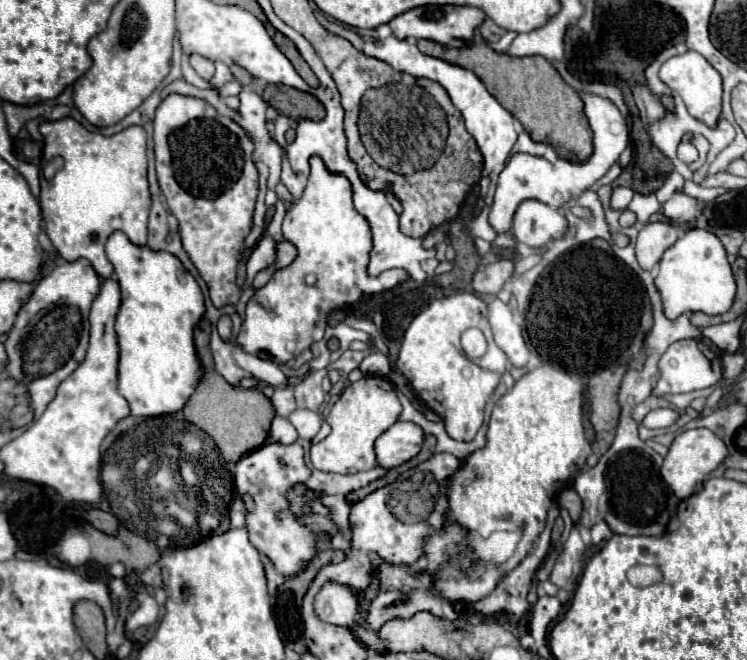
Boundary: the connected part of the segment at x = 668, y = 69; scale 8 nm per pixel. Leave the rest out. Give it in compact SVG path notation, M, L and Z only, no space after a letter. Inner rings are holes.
M687 51L683 55L675 55L669 61L663 63L663 67L659 69L659 77L663 83L667 83L677 95L681 95L681 99L687 105L687 111L703 121L705 125L713 127L721 115L721 95L723 95L723 79L719 75L719 71L715 71L715 67L711 67L711 63L707 59L703 59L703 55L699 55L697 51Z

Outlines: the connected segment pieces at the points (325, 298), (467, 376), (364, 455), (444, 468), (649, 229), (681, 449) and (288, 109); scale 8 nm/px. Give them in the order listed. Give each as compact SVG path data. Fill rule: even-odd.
M317 155L311 157L311 175L301 199L293 203L293 207L285 215L283 237L291 241L299 253L289 267L275 271L269 283L263 289L259 289L259 293L255 293L255 297L265 297L267 299L265 303L259 303L257 299L251 299L247 303L245 321L237 337L237 343L243 347L243 351L247 353L267 351L275 357L277 363L287 363L289 359L299 357L305 349L309 349L311 343L321 341L327 327L327 317L333 311L345 309L347 303L357 305L359 301L363 301L363 297L381 293L383 287L381 281L373 281L367 275L367 263L369 263L369 251L373 247L373 239L371 239L371 227L367 227L367 219L363 219L363 215L359 215L353 207L353 187L345 175L327 171L323 159L319 159ZM307 275L317 277L315 285L305 283Z
M455 293L433 301L421 311L405 331L397 369L407 377L415 393L445 421L449 437L457 441L471 441L483 423L483 407L505 373L507 357L501 357L501 349L491 339L487 321L487 305L473 293ZM469 327L477 327L489 341L489 351L481 359L465 357L459 339Z
M363 377L349 385L331 407L327 421L331 433L311 447L311 463L319 471L351 475L379 467L375 463L375 439L387 431L401 415L401 401L395 393L393 383L387 377Z
M435 453L427 461L421 463L421 469L433 473L443 489L447 487L451 475L455 475L455 471L459 471L459 467L461 467L461 461L451 453Z
M665 221L647 223L639 231L637 247L635 247L639 265L651 271L659 263L665 249L669 249L675 241L677 241L677 227L673 223L665 223Z
M697 427L697 429L687 429L687 431L679 431L669 447L669 453L665 457L665 463L661 467L661 475L665 479L665 483L671 487L671 491L681 497L687 499L693 493L695 483L705 481L705 477L715 471L725 459L729 457L729 449L723 443L721 437L717 437L713 431L705 429L705 427Z
M267 85L263 99L271 103L279 113L289 115L291 119L313 119L321 121L325 115L323 103L319 103L311 93L299 91L287 85Z

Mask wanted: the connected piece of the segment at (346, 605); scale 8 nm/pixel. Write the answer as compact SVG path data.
M327 583L315 599L317 615L333 625L351 627L355 621L355 593L339 583Z

